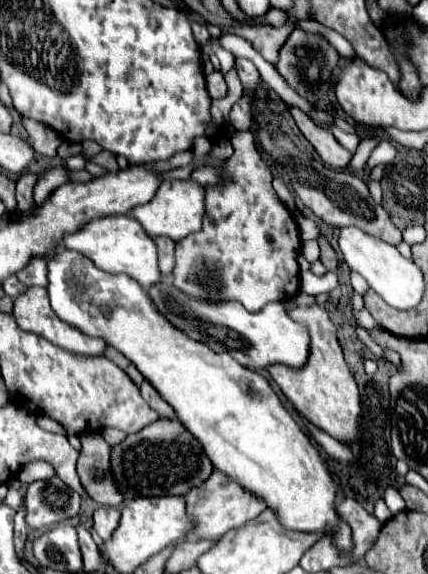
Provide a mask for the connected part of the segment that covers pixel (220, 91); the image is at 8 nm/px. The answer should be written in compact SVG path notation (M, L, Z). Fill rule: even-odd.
M213 71L211 75L207 75L207 89L209 89L211 99L223 99L223 97L227 97L229 89L227 89L227 83L225 83L221 71Z

